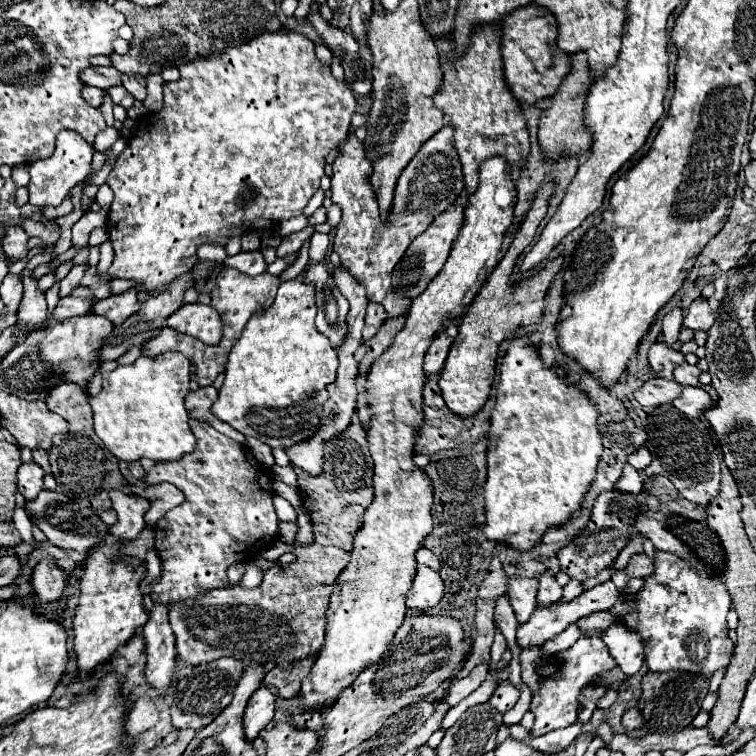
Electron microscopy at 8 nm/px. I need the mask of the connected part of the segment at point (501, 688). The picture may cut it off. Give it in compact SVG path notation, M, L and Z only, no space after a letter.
M504 681L498 685L498 689L492 693L492 697L488 699L488 705L498 709L500 713L506 713L514 707L514 703L518 701L518 689L510 683L510 681Z

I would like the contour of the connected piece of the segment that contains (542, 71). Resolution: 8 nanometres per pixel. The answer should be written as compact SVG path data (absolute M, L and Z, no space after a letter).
M528 5L512 11L504 23L500 23L504 31L500 37L500 51L504 63L504 81L510 93L520 99L520 103L536 105L538 101L552 97L564 71L568 71L568 57L556 47L556 19L548 15L542 7Z

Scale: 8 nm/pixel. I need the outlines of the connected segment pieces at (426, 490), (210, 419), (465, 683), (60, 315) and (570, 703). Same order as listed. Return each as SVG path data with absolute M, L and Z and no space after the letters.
M490 159L488 163L482 163L480 167L480 183L476 193L470 197L470 203L464 211L464 225L460 229L460 235L456 237L452 251L442 267L442 271L428 283L426 291L412 299L410 311L406 315L406 325L400 329L392 341L392 345L372 363L368 371L366 391L370 401L370 415L372 423L368 427L368 447L370 455L374 459L374 499L368 505L364 513L364 523L360 531L356 531L352 537L352 551L350 551L350 563L342 571L342 575L334 583L334 593L330 597L330 605L326 611L326 641L320 649L310 673L302 681L298 699L300 705L306 709L324 707L330 701L334 701L346 687L364 671L364 667L370 667L372 663L378 663L388 645L392 643L392 635L400 629L400 623L406 615L406 595L412 587L412 579L416 573L416 559L414 553L422 545L424 537L432 531L432 483L428 483L428 477L422 469L414 467L412 463L412 443L416 437L416 427L420 427L420 391L424 387L426 373L422 369L422 359L428 343L436 337L436 331L448 323L448 319L456 319L464 305L468 305L474 295L480 291L484 283L484 271L486 267L494 267L498 263L496 255L500 251L502 239L506 229L512 225L513 210L516 203L516 188L512 185L510 175L506 173L508 167L504 159Z
M212 385L188 393L188 397L186 397L186 411L188 411L190 419L204 421L204 423L208 423L210 427L214 427L216 431L220 431L222 435L226 435L226 437L234 439L236 443L240 443L242 447L246 447L246 437L244 437L244 435L240 435L240 433L238 433L236 429L232 429L228 423L216 419L216 417L210 413L210 405L216 401L216 395L218 395L218 391L216 391Z
M480 663L480 665L476 665L476 667L472 669L472 673L470 673L468 677L458 679L456 683L452 683L450 689L448 689L448 693L446 693L448 705L454 707L454 705L458 705L464 697L468 697L472 691L476 691L476 689L484 683L484 673L486 673L486 671L488 671L488 667L486 667L484 663Z
M72 295L62 297L42 325L48 325L52 321L60 321L60 319L70 319L76 315L86 315L86 313L90 313L90 305L92 305L92 297L88 297L88 299L80 299L80 297L72 297Z
M598 631L594 635L582 633L580 639L572 647L554 653L552 659L556 661L556 671L550 677L544 677L540 681L538 691L532 695L530 711L536 715L532 735L544 735L552 729L560 729L560 727L568 727L568 725L576 723L578 705L580 705L578 699L582 695L582 689L592 685L596 681L596 677L600 677L616 667L616 661L610 657L608 647L602 641L602 631Z

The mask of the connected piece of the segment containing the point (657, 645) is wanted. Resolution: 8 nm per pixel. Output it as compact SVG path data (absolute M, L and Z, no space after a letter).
M656 551L656 571L646 579L644 587L638 591L636 609L624 617L624 623L634 631L640 631L646 643L646 663L650 671L678 669L710 679L716 671L728 665L734 649L734 643L728 639L728 625L726 625L726 613L730 611L730 607L732 607L730 595L720 579L716 579L706 569L702 573L692 571L688 563L684 563L680 557L672 553Z

